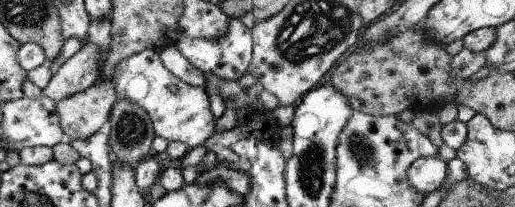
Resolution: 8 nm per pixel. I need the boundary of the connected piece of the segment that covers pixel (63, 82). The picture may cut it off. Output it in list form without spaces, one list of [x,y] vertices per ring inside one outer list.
[[[86,42],[51,75],[47,85],[42,89],[42,94],[53,102],[66,99],[95,84],[98,79],[96,71],[98,45]]]

